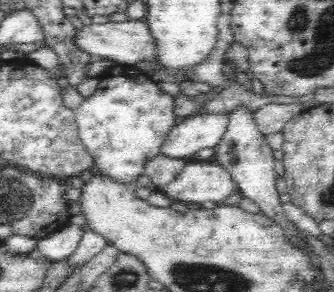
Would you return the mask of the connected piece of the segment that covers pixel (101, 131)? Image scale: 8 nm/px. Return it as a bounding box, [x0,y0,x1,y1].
[75,64,179,185]

